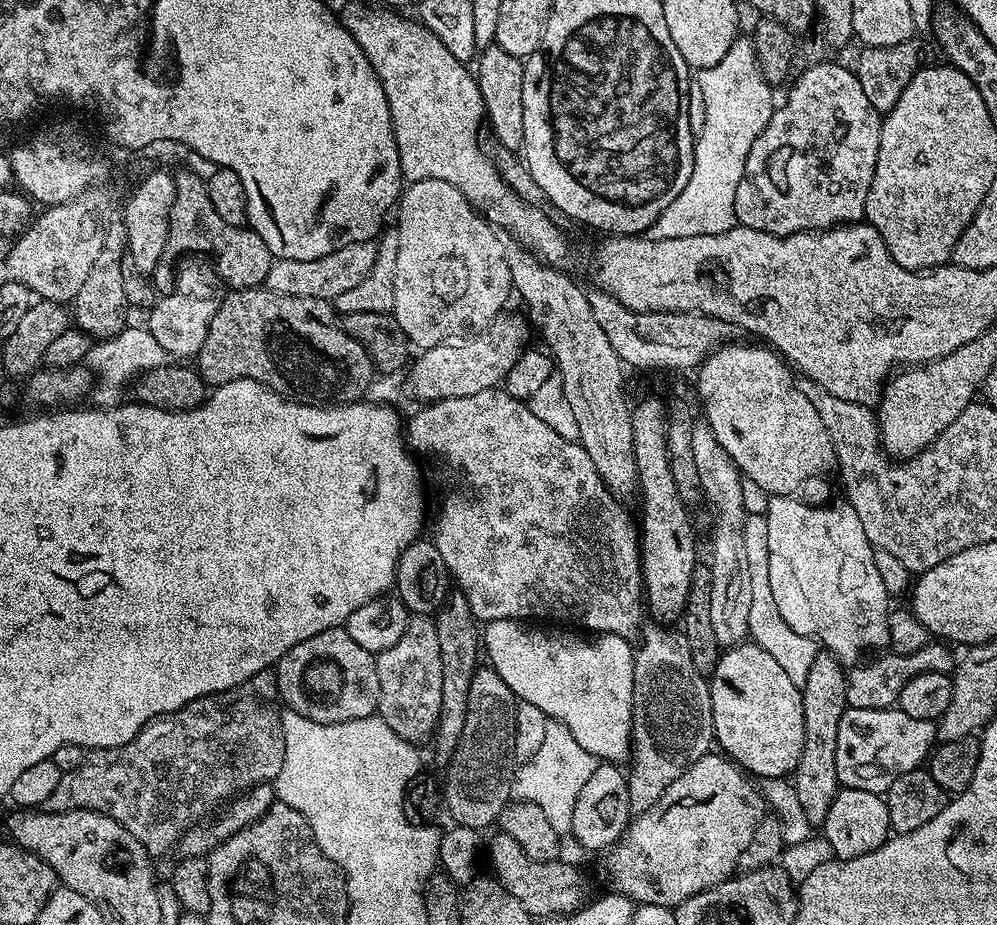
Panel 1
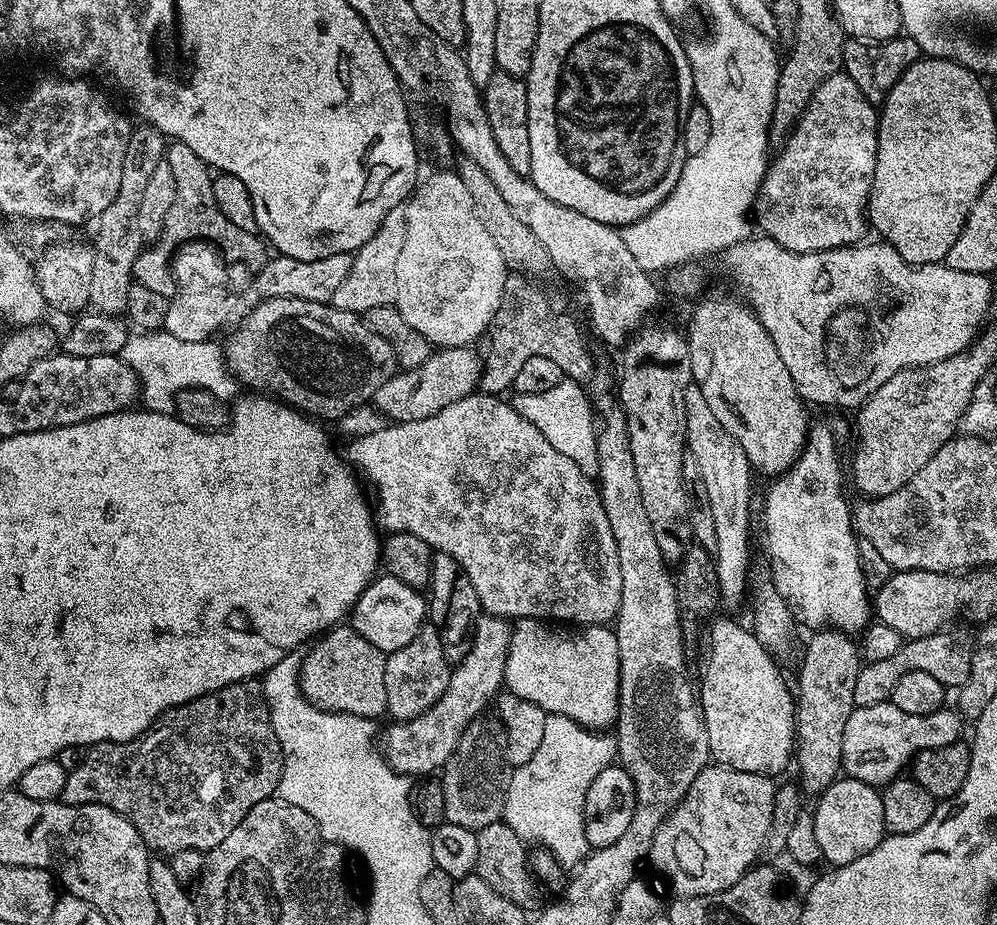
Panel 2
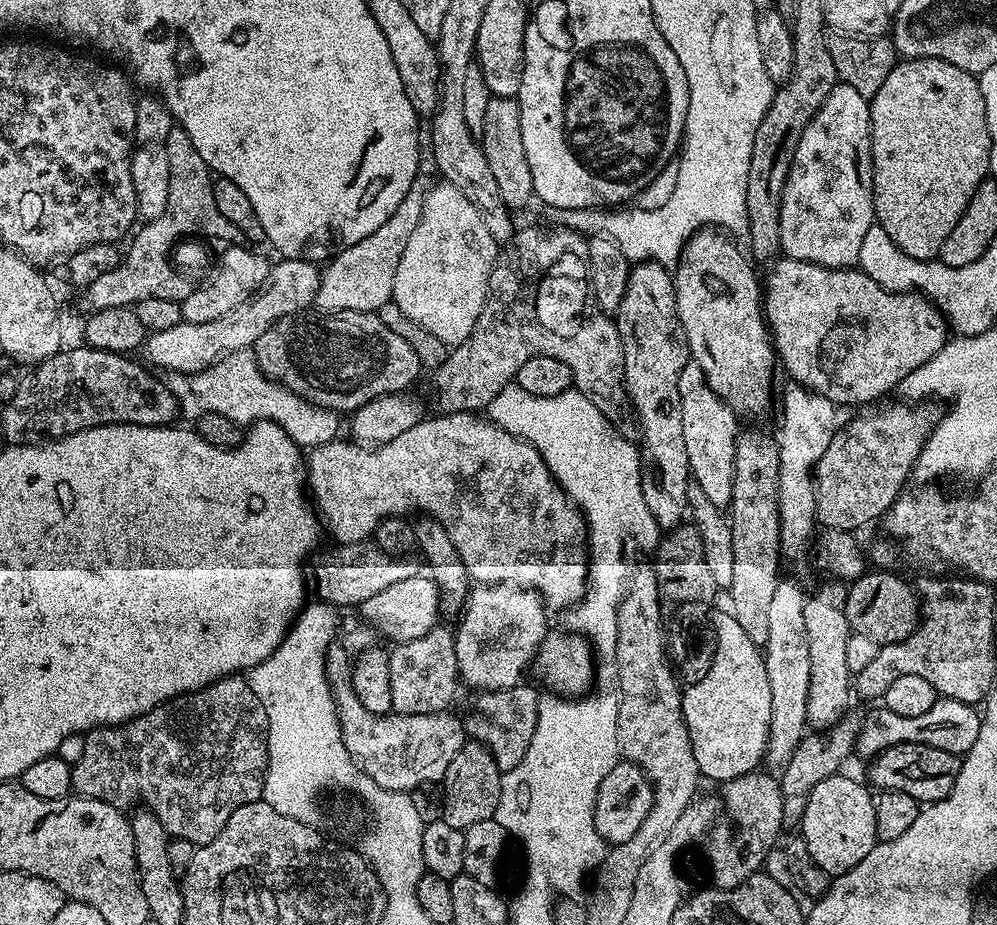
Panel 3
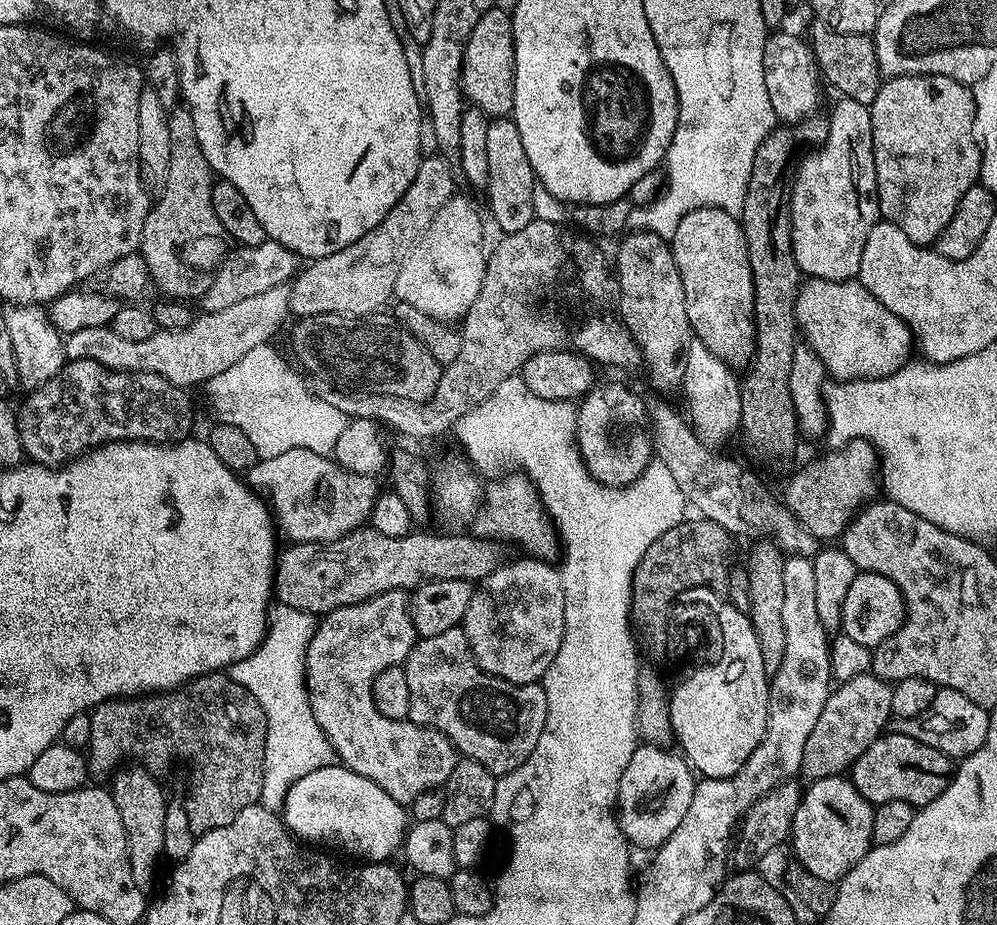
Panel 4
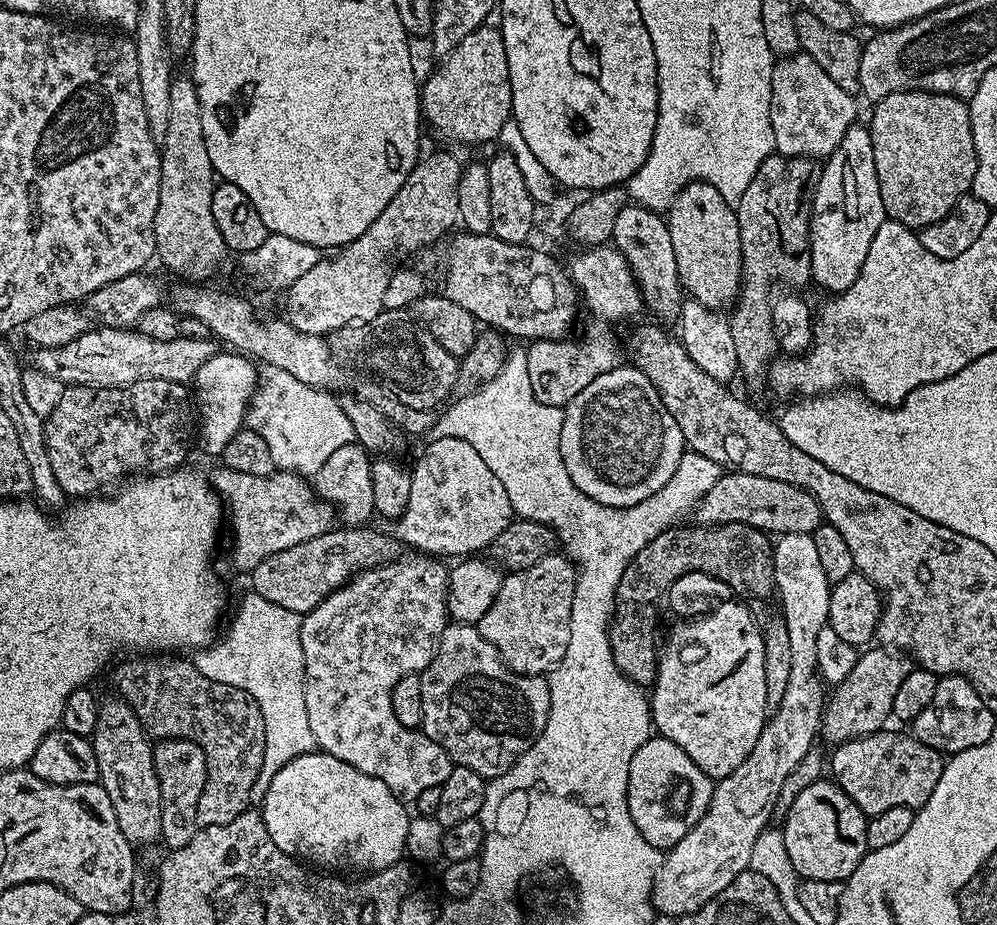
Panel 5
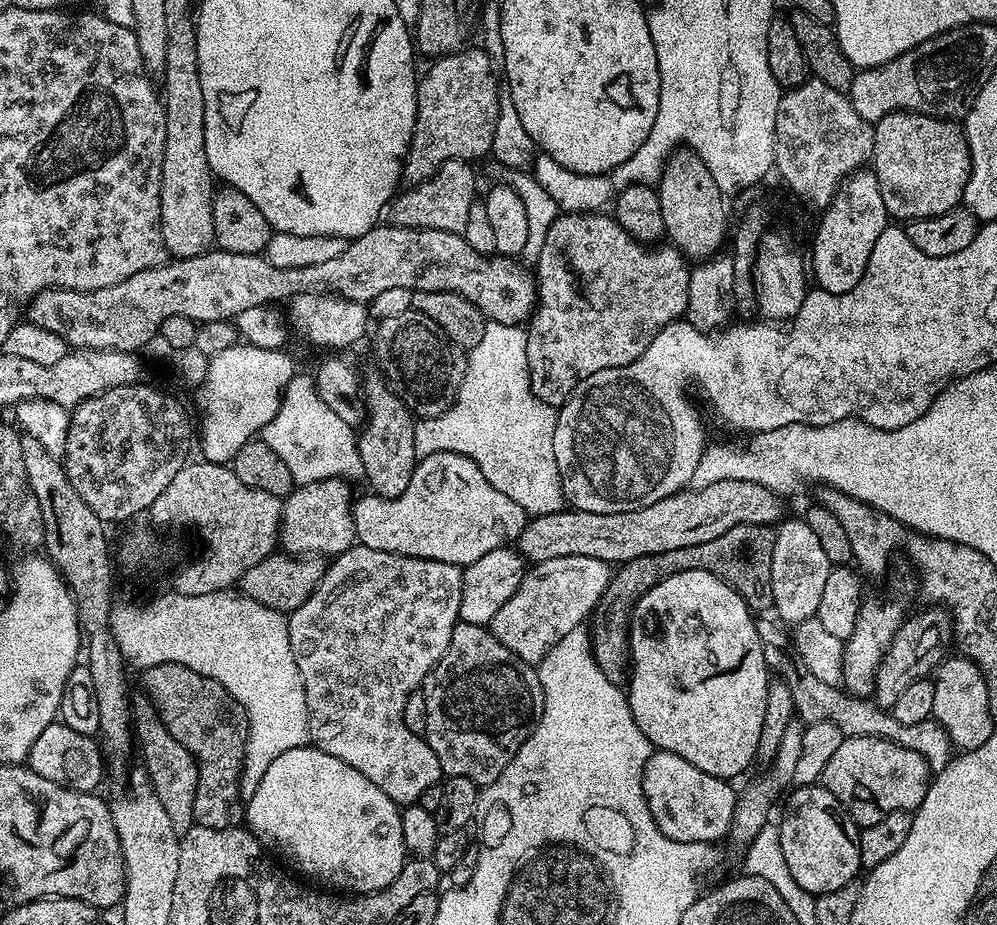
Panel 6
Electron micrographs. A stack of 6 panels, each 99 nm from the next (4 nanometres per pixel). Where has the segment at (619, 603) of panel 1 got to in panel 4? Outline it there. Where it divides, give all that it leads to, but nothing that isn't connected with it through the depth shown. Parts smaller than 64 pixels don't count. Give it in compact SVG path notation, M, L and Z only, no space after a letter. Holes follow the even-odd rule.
M286 450L286 454L278 454L274 458L266 458L265 460L257 459L253 468L248 469L246 473L246 483L248 487L255 488L257 492L266 497L267 503L274 513L274 523L278 529L279 535L283 537L283 539L285 536L285 541L294 544L327 544L328 541L342 538L347 532L353 532L356 528L361 527L372 515L372 507L378 495L376 482L377 481L373 479L373 477L363 476L357 472L348 472L342 465L337 464L335 459L314 454L314 450ZM523 474L517 476L501 475L493 479L492 484L487 485L482 496L482 510L477 512L474 521L475 535L483 536L485 540L499 540L505 545L517 544L521 548L521 553L529 557L555 561L561 555L560 537L556 535L556 528L552 525L552 520L548 516L548 511L544 509L544 504L540 500L540 495L532 487L532 481Z

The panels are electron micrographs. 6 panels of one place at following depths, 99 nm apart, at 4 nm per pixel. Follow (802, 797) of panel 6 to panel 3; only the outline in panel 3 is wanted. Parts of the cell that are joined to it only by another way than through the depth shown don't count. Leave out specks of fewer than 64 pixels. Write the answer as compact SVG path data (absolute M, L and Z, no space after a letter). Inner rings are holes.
M844 775L822 778L822 782L810 790L810 798L806 798L806 810L798 825L799 835L803 836L810 850L810 858L814 858L816 865L826 870L829 878L846 874L858 866L858 862L862 862L862 858L866 858L866 854L870 854L870 850L874 850L878 843L873 793L867 783L859 784L854 777Z

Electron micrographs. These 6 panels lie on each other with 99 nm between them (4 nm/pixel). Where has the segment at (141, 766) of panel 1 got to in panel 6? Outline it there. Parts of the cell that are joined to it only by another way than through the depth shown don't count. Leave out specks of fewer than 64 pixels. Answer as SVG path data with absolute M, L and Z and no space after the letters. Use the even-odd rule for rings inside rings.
M159 664L143 669L143 691L154 702L166 730L190 750L198 766L198 790L194 794L194 821L202 828L234 828L245 819L246 804L240 799L240 771L244 765L244 747L248 741L248 715L214 678L206 678L181 664Z

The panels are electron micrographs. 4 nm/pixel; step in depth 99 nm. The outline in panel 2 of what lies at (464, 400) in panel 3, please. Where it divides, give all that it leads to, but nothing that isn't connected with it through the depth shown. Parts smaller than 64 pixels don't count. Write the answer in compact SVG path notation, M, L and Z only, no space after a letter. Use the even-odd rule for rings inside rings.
M509 274L504 283L502 302L494 314L483 341L482 371L479 391L484 394L504 394L512 388L518 369L530 358L550 358L562 366L570 380L587 381L593 375L592 352L582 329L568 313L568 304L552 292L543 292L531 284L524 274Z

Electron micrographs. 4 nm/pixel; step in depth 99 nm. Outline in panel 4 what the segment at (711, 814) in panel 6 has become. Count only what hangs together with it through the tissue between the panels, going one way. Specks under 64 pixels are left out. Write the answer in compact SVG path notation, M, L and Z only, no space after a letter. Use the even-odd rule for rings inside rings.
M641 743L634 754L630 754L626 770L622 770L616 799L616 821L633 849L661 848L666 838L678 830L682 818L686 818L690 798L694 798L698 780L693 769L679 751L668 751L672 750L658 744Z

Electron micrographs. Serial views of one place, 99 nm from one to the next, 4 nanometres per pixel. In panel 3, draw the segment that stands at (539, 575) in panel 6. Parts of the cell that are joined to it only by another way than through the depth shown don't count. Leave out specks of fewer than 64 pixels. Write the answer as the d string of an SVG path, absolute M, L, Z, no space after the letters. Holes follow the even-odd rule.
M515 584L473 587L458 620L460 632L458 628L455 633L461 681L467 687L469 684L472 688L485 688L489 694L517 687L550 632L547 614L544 599L530 588L518 588Z

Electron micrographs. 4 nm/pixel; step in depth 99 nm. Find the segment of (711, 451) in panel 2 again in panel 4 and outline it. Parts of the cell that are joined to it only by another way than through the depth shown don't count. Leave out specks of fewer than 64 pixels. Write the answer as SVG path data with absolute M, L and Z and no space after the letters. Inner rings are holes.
M694 340L689 343L686 358L686 371L683 375L681 391L684 392L687 404L692 407L690 423L695 429L696 435L708 446L718 446L728 435L734 433L740 427L740 415L742 414L742 402L739 377L734 374L735 369L718 358L713 351L702 342Z

